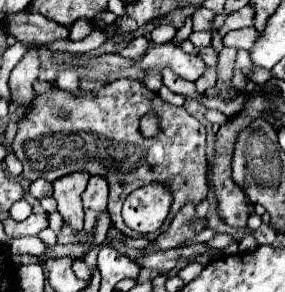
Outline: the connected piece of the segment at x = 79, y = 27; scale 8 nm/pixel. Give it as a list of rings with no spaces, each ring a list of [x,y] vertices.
[[[77,20],[70,28],[70,40],[79,41],[89,35],[89,32],[93,30],[95,26],[91,22],[85,22],[85,20]]]

